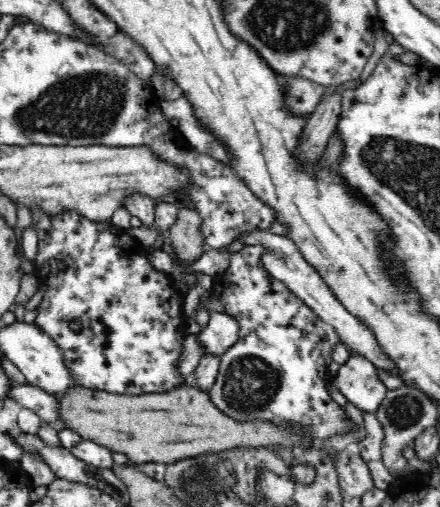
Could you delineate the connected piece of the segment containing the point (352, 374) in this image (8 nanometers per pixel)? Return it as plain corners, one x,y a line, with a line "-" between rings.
358,353
350,354
348,360
340,364
340,368
332,380
332,383
334,389
341,392
347,401
352,401
352,403
355,403
360,409
372,412
377,411
386,393
389,391
382,382
382,379
380,379
380,373
378,373
378,368
376,368
374,363
366,356

